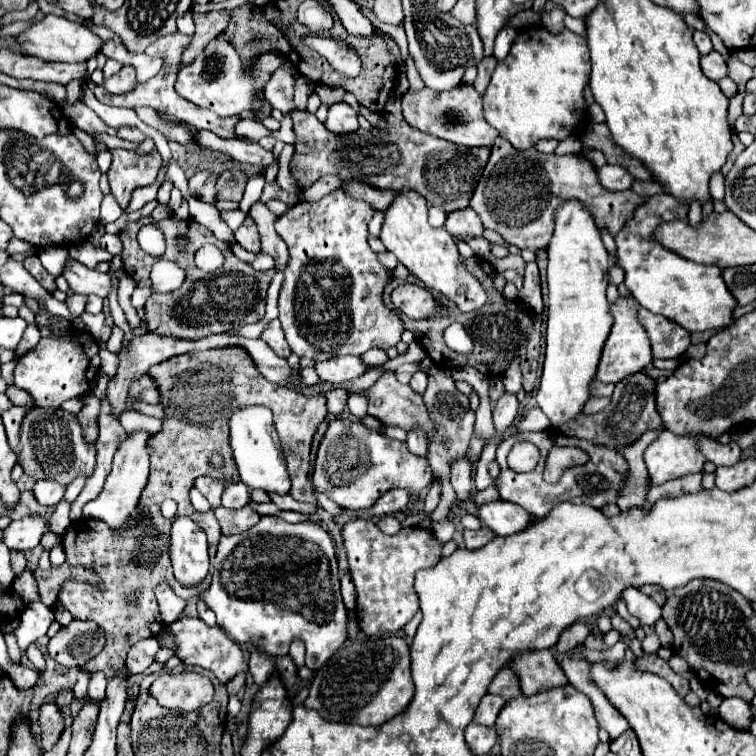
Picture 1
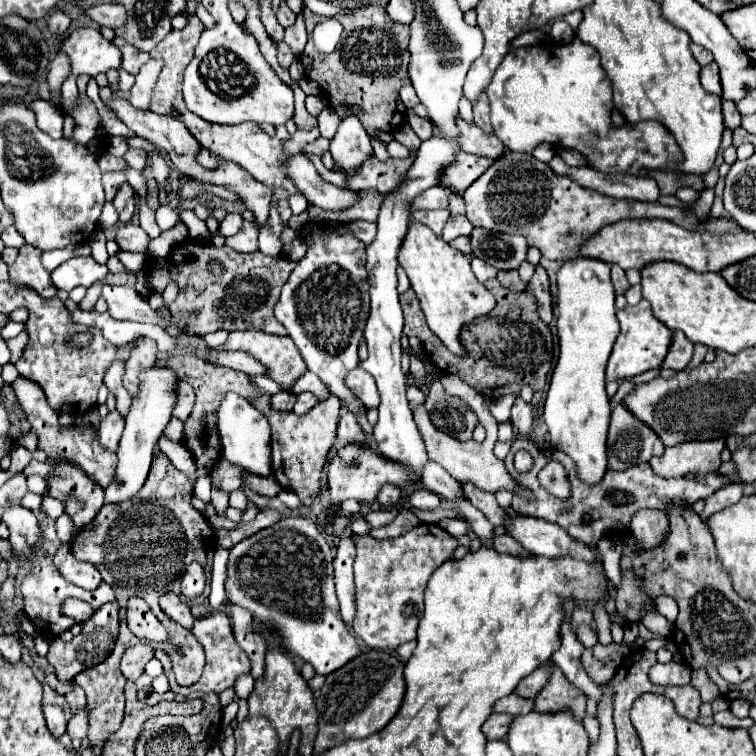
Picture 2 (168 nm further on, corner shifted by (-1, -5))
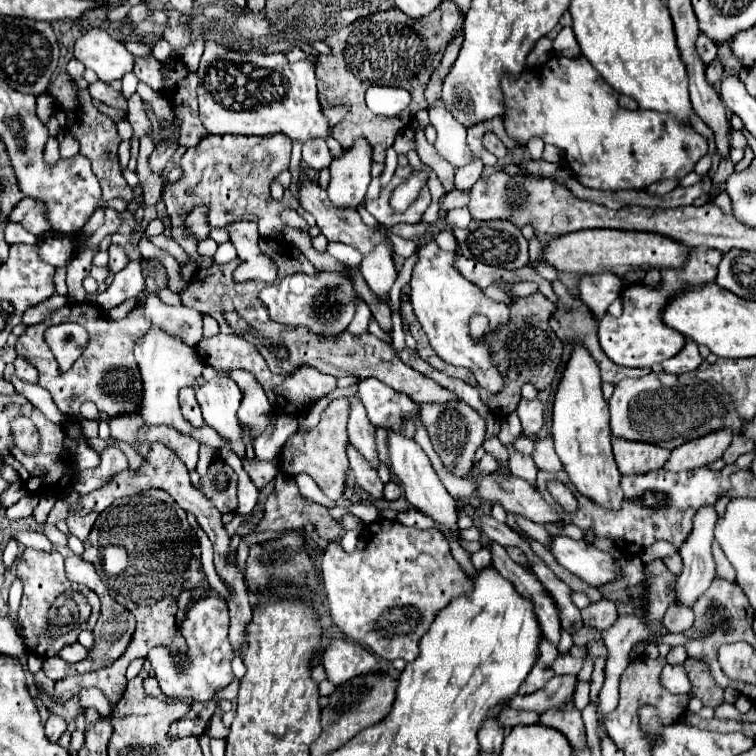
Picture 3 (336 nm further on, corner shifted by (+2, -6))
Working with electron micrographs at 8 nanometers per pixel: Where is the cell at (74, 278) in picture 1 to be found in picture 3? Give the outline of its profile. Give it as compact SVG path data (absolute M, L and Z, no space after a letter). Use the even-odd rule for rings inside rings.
M157 294L145 298L145 318L153 324L163 326L169 334L179 336L185 344L197 346L203 332L203 316L187 306L167 306Z

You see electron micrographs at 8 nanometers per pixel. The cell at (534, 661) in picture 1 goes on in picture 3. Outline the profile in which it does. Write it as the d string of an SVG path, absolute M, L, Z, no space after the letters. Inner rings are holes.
M565 706L565 710L547 710L541 714L541 724L559 730L571 744L575 752L585 748L585 726L581 720L581 712L575 706Z

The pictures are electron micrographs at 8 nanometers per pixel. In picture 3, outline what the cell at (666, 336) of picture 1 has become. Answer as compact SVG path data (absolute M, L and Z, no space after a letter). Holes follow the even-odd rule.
M687 340L687 344L683 346L683 350L679 354L675 354L673 358L663 362L663 368L669 374L685 374L685 372L695 370L701 362L703 362L703 358L699 356L697 344L693 340Z

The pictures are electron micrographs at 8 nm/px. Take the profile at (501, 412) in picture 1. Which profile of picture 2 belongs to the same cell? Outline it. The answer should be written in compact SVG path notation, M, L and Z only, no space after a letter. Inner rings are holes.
M520 397L514 401L514 407L512 407L512 417L510 417L512 425L518 429L520 435L528 435L532 431L532 421L534 421L534 415L532 415L532 405L524 403Z

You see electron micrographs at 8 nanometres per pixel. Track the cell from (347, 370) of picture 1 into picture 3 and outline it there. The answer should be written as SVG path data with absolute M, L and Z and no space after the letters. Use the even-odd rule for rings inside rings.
M367 378L359 382L359 398L373 426L405 430L409 438L415 438L415 416L419 414L419 404L413 404L407 394L391 390L391 386L377 382L377 378Z

